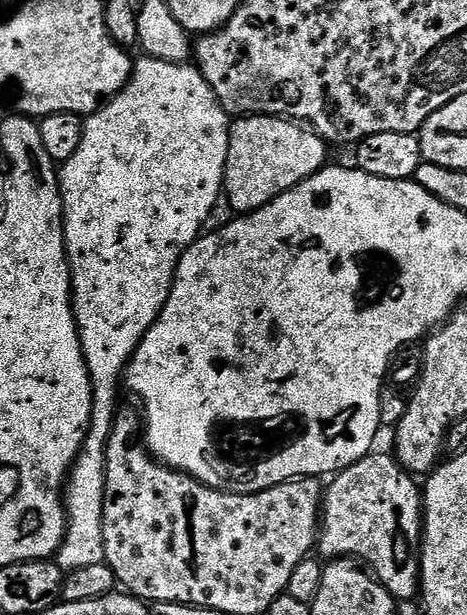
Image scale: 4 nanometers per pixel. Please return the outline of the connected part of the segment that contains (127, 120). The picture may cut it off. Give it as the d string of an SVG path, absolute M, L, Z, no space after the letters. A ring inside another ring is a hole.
M143 55L134 66L129 82L120 89L115 96L110 97L92 116L85 117L84 138L80 138L80 150L72 154L65 164L61 165L58 173L58 189L62 191L62 222L66 226L66 260L70 263L70 287L72 289L72 303L74 306L74 320L78 323L78 333L82 343L82 353L90 371L90 381L94 387L94 405L90 415L90 428L86 431L86 441L74 459L74 467L64 485L64 503L66 505L66 536L56 553L56 563L63 573L69 574L80 570L80 566L96 566L106 563L104 554L104 482L106 481L106 451L108 438L114 425L114 418L118 404L118 387L124 384L123 373L134 351L140 346L144 334L156 322L160 310L168 302L168 294L174 285L174 272L178 269L180 258L190 248L191 244L203 235L208 218L208 210L216 203L216 198L223 195L226 179L226 163L228 162L228 142L230 141L231 117L220 106L212 86L198 71L197 67L189 63L173 64Z

